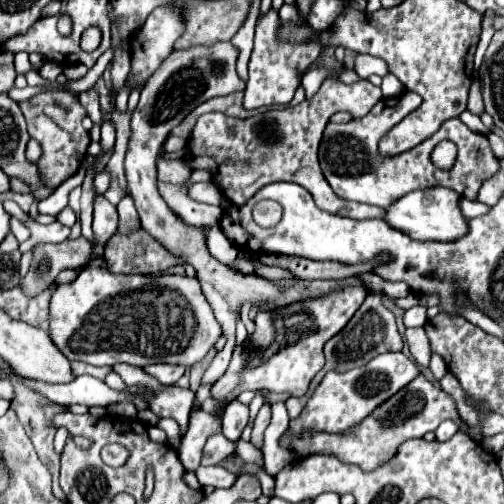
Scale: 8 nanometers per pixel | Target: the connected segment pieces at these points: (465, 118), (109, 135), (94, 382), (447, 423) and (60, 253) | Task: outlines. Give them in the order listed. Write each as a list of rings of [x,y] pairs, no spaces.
[[[465,110],[460,116],[460,120],[466,124],[472,131],[478,132],[484,135],[488,135],[490,130],[484,126],[480,117],[471,113],[469,110]]]
[[[104,120],[102,122],[102,140],[100,140],[100,144],[104,146],[104,152],[114,146],[114,140],[116,140],[116,126],[112,120]]]
[[[78,376],[76,380],[68,384],[44,384],[36,380],[24,380],[30,388],[46,396],[48,400],[54,400],[58,404],[84,404],[84,406],[108,406],[112,402],[124,402],[130,400],[128,394],[116,392],[108,388],[102,380],[94,376]]]
[[[444,420],[438,428],[436,428],[436,438],[438,440],[448,440],[452,434],[458,432],[458,424],[454,420]]]
[[[84,236],[76,240],[66,240],[60,244],[38,244],[34,246],[34,260],[30,264],[28,274],[22,278],[20,288],[28,292],[28,296],[38,296],[48,286],[54,284],[56,276],[62,270],[80,266],[88,262],[88,240]]]

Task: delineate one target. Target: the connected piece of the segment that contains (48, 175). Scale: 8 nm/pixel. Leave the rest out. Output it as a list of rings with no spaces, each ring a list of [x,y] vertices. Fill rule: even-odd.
[[[42,92],[34,96],[32,100],[22,102],[22,112],[26,116],[30,136],[40,142],[42,152],[44,152],[42,158],[38,160],[40,180],[48,188],[58,188],[64,180],[72,178],[78,172],[82,160],[86,158],[88,132],[82,128],[82,118],[86,116],[86,110],[70,92]],[[50,120],[54,120],[60,128],[54,128]]]

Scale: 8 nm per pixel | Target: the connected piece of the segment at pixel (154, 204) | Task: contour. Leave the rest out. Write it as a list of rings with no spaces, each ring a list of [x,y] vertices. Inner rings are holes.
[[[218,42],[210,48],[204,46],[194,46],[188,50],[174,50],[162,64],[160,68],[146,80],[142,92],[140,92],[140,102],[132,114],[130,126],[130,142],[124,158],[124,172],[126,172],[126,182],[128,182],[128,194],[134,198],[136,210],[142,220],[142,228],[158,238],[168,250],[174,254],[186,256],[188,264],[192,264],[198,270],[198,280],[202,284],[202,292],[216,316],[216,320],[222,326],[222,332],[226,336],[226,346],[220,354],[216,354],[214,362],[206,370],[202,384],[218,380],[232,358],[232,346],[236,338],[236,324],[240,320],[240,312],[244,304],[264,308],[266,302],[272,302],[280,296],[280,286],[256,272],[246,274],[236,268],[230,268],[222,262],[218,262],[210,252],[204,241],[204,235],[194,226],[188,226],[176,216],[168,204],[162,200],[158,186],[156,186],[156,158],[170,136],[170,130],[176,128],[188,112],[192,112],[196,106],[202,102],[214,98],[214,96],[226,96],[236,90],[244,90],[244,82],[236,74],[236,58],[238,50],[230,42]]]

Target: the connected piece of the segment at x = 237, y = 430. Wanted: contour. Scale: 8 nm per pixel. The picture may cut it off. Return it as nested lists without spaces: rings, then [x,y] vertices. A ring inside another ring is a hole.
[[[230,402],[226,408],[224,408],[224,436],[228,440],[238,440],[242,430],[246,428],[248,424],[248,406],[246,404],[240,404],[240,402]]]

